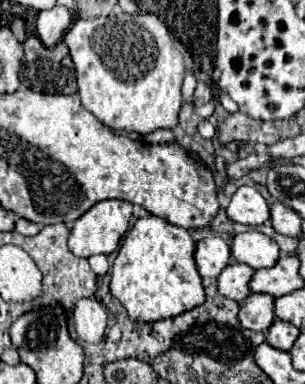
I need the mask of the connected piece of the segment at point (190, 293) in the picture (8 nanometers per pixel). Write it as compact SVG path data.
M154 215L140 217L134 223L132 231L126 235L126 239L120 247L120 253L114 261L110 293L124 305L124 309L128 311L128 317L132 321L160 321L160 319L168 319L168 317L180 315L184 311L190 311L190 309L202 305L206 299L202 277L196 269L194 251L196 251L196 241L188 229L174 227Z

